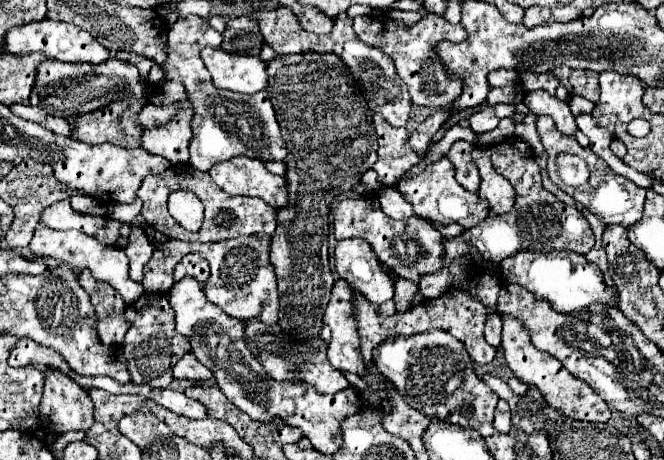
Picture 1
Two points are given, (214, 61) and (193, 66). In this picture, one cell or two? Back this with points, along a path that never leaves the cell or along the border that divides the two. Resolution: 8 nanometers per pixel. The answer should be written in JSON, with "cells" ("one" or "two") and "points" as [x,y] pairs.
{"cells":"two","points":[[221,47],[212,48],[211,46],[206,46],[200,52],[200,58],[204,62],[204,66],[209,70],[213,83],[219,89],[239,93]]}

